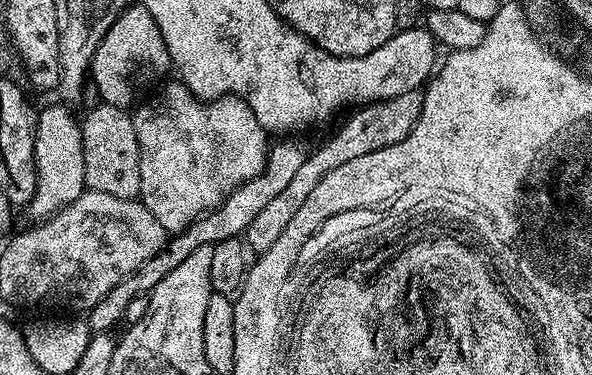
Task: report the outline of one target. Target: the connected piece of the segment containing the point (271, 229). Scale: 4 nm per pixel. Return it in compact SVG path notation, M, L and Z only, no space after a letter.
M407 91L398 97L389 99L379 99L371 105L364 105L359 108L360 115L352 115L316 152L309 154L305 158L302 169L294 173L294 178L288 182L286 189L250 221L246 232L246 243L253 252L259 253L270 249L274 241L278 241L278 236L282 234L282 229L286 229L286 224L293 219L294 213L302 206L302 201L310 197L314 185L330 169L338 169L338 165L346 165L346 161L351 161L354 157L362 157L365 153L374 153L374 149L386 149L386 145L398 145L414 129L414 125L420 116L420 110L424 104L424 97L420 91Z

